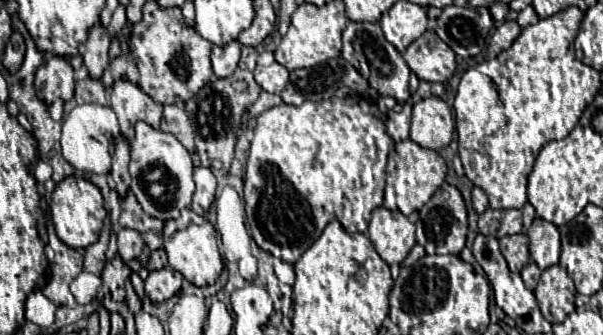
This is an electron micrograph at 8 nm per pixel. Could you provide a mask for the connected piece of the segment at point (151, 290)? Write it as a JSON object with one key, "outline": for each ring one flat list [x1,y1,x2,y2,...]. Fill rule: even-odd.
{"outline":[[160,269,152,271,144,285,146,285,146,295,150,297,152,303,164,303,180,291,180,283,182,283,180,273,174,273,170,269]]}

